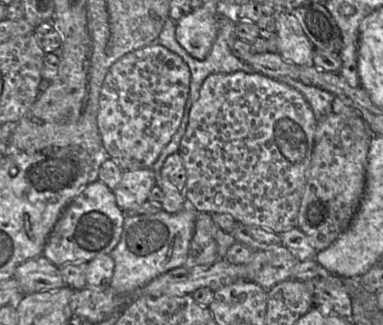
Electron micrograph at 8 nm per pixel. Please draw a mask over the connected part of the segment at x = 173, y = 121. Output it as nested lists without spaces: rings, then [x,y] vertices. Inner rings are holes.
[[[157,41],[125,54],[111,66],[105,77],[100,92],[97,123],[102,139],[102,145],[107,157],[115,161],[121,170],[127,171],[144,168],[151,169],[152,165],[158,159],[162,149],[170,142],[171,138],[178,130],[183,117],[184,106],[189,96],[190,78],[191,74],[189,67],[184,62],[184,60],[178,54],[157,43]]]

